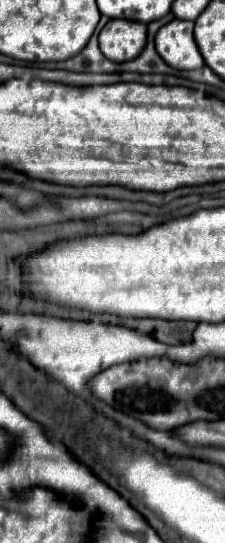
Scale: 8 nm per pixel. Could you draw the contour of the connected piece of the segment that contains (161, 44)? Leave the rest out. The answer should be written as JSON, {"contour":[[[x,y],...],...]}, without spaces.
{"contour":[[[173,19],[171,23],[163,25],[155,37],[157,53],[173,69],[189,71],[201,69],[205,65],[193,37],[193,27],[195,27],[193,21]]]}

